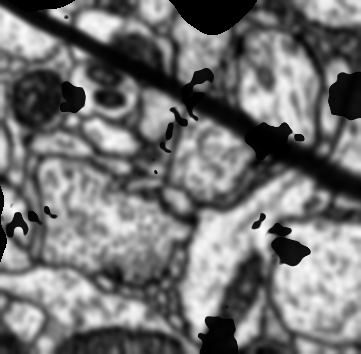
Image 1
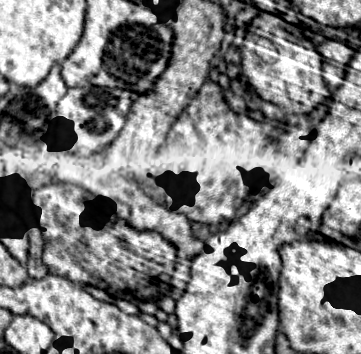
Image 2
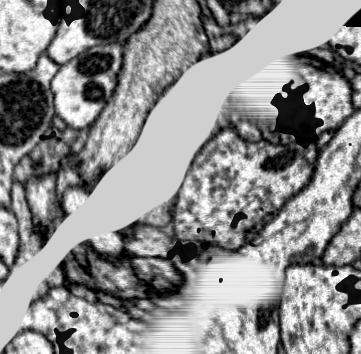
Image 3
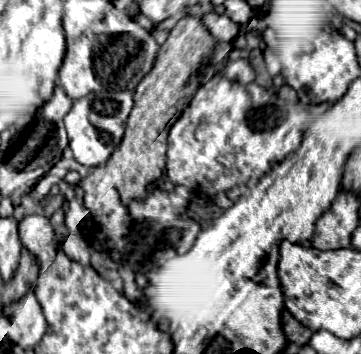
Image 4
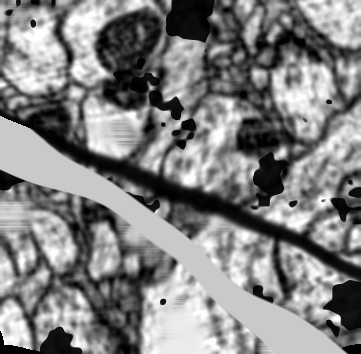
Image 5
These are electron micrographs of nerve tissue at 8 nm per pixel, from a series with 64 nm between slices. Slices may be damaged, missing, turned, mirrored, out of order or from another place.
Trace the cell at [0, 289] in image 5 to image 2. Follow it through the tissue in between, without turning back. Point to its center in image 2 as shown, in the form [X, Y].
[4, 270]

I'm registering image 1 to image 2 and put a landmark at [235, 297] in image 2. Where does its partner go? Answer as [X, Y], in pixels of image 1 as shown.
[223, 271]

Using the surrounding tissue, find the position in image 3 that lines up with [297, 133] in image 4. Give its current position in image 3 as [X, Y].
[303, 171]

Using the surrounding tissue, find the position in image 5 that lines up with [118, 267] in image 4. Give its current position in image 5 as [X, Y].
[102, 287]

